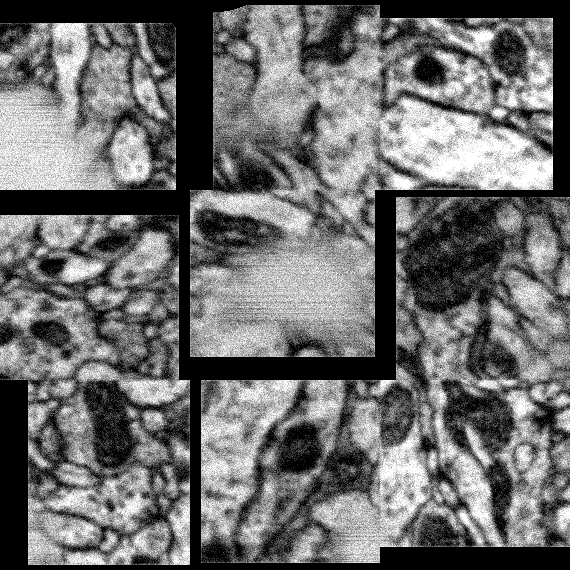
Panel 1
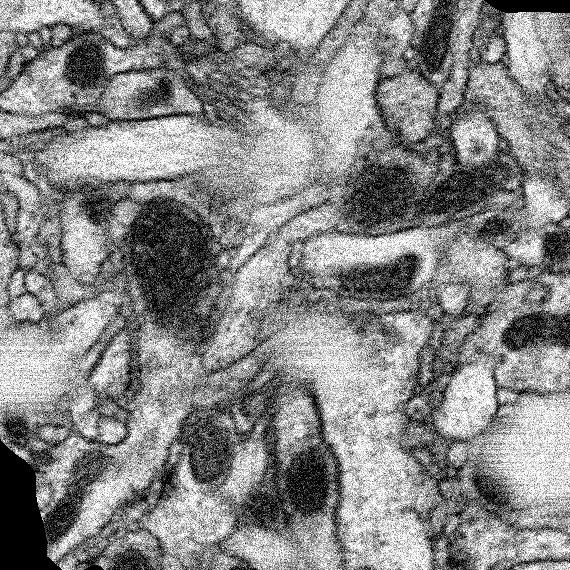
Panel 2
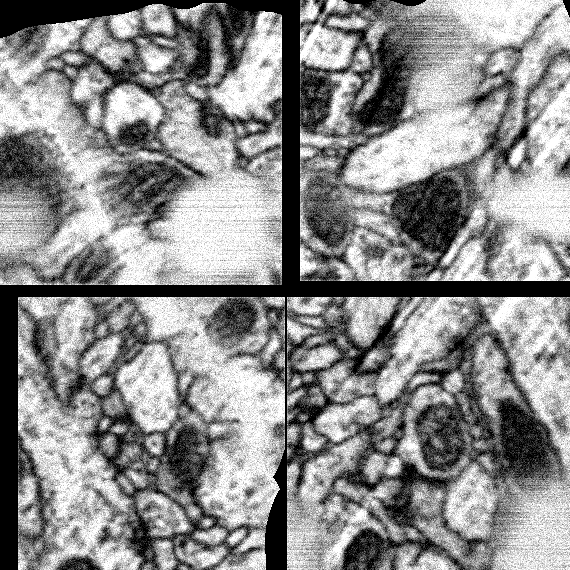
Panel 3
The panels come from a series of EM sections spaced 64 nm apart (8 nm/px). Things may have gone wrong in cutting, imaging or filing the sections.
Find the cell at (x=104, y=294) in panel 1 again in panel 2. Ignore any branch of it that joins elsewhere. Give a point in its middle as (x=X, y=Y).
(x=482, y=298)

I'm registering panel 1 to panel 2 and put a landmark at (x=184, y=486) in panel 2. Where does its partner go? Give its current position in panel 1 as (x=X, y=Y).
(x=411, y=447)

